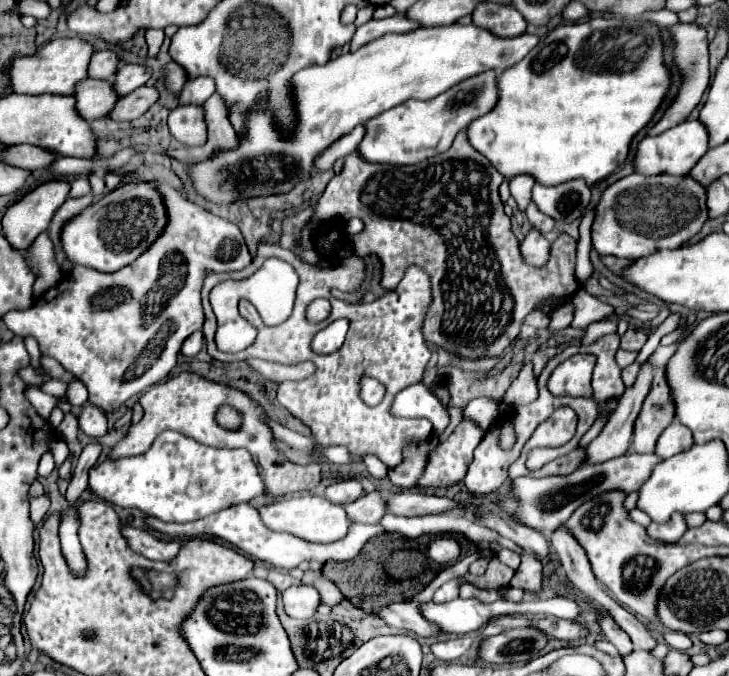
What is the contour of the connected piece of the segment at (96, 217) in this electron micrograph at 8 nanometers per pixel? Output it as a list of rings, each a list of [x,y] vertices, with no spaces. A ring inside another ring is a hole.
[[[133,182],[115,188],[101,200],[87,206],[61,228],[61,244],[69,262],[95,268],[99,272],[117,272],[145,252],[167,224],[167,212],[161,194],[153,182]]]

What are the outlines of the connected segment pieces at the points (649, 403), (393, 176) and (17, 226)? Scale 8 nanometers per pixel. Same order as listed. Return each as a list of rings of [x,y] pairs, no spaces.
[[[661,366],[655,372],[651,392],[647,394],[641,414],[635,422],[633,440],[627,452],[629,454],[653,452],[657,438],[673,420],[675,420],[675,406],[671,400],[671,388],[667,384],[665,366]]]
[[[467,130],[459,132],[453,146],[429,160],[415,166],[393,164],[367,164],[359,152],[351,152],[345,158],[343,170],[327,184],[323,196],[315,204],[313,223],[334,217],[357,216],[365,222],[361,234],[351,236],[351,248],[359,256],[377,254],[383,262],[381,286],[395,290],[409,266],[423,268],[433,286],[433,300],[423,318],[423,336],[429,344],[443,346],[449,352],[475,358],[475,356],[499,356],[517,338],[525,316],[551,296],[571,296],[577,292],[579,282],[575,276],[577,240],[569,234],[561,234],[549,250],[549,260],[543,268],[525,264],[519,240],[511,230],[511,218],[503,212],[499,198],[499,186],[505,178],[491,162],[479,154],[467,140]]]
[[[51,180],[51,182],[41,184],[27,196],[23,196],[19,202],[15,202],[3,216],[3,232],[5,232],[5,238],[11,242],[11,246],[25,254],[25,250],[33,244],[35,236],[39,236],[43,230],[47,230],[53,214],[67,200],[67,194],[69,194],[69,182]]]

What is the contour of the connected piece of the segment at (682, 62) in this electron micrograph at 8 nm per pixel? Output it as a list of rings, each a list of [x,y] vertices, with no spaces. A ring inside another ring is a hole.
[[[677,24],[673,28],[669,28],[673,38],[675,38],[675,64],[681,68],[683,72],[683,84],[681,84],[681,92],[679,96],[673,100],[673,104],[669,106],[669,110],[663,114],[663,118],[651,128],[649,134],[661,134],[665,130],[669,130],[671,126],[677,126],[681,122],[687,120],[687,116],[691,114],[691,110],[699,104],[707,84],[709,84],[709,54],[707,54],[707,34],[705,28],[697,26],[697,24]]]

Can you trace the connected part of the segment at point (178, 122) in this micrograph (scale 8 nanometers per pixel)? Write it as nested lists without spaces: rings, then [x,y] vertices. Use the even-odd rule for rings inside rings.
[[[179,106],[169,114],[169,130],[171,134],[187,144],[187,146],[201,146],[207,140],[207,124],[203,116],[203,106]]]

